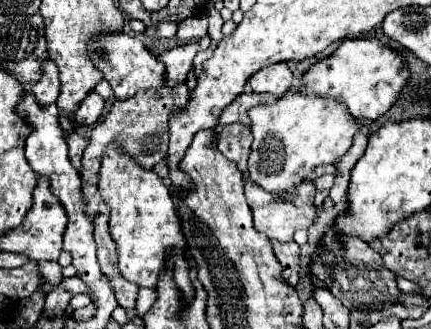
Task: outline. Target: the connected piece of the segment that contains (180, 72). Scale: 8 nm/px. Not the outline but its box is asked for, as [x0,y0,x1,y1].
[158,34,210,89]

